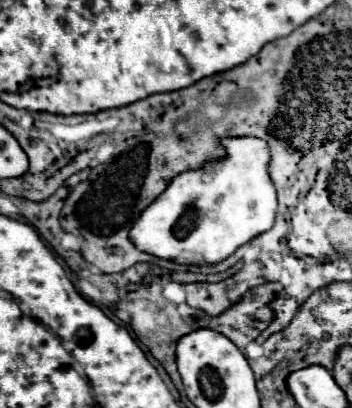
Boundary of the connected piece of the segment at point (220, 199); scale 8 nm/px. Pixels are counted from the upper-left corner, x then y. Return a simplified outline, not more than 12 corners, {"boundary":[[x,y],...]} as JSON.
{"boundary":[[270,145],[176,175],[130,231],[150,255],[218,263],[276,215]]}

